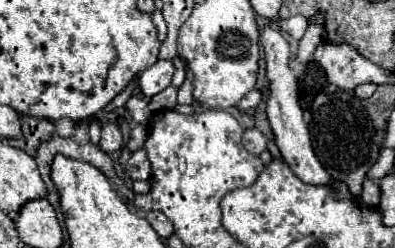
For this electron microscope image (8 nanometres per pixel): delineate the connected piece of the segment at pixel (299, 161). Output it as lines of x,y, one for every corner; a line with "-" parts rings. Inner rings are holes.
264,28
260,34
260,42
264,48
266,58
266,78
268,78
268,92
266,92
266,116
270,122
270,128
276,138
276,146
280,148
282,158
288,162
288,166
294,170
298,178
302,178
308,184
326,184
330,182
328,172
322,168
318,158
314,156
314,150
310,146
310,134
306,128
306,122
302,118
302,108
299,104
299,85
296,76
290,68
290,48
288,42
282,38
282,34
276,28

